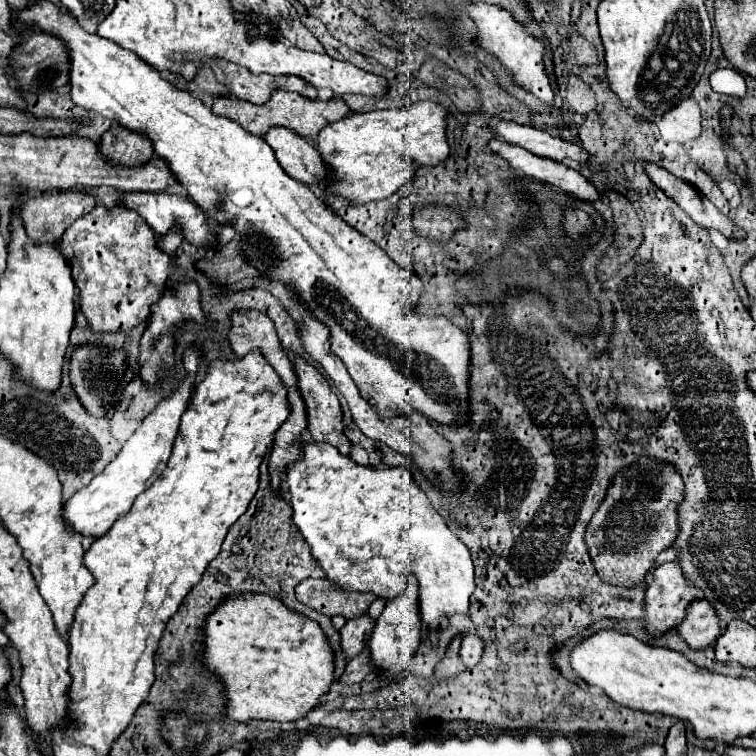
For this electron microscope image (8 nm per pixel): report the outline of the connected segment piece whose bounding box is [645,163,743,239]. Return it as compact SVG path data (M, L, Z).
M647 163L645 169L653 183L659 185L659 189L667 197L671 197L695 223L705 229L717 229L727 239L743 239L743 231L739 231L739 227L735 227L735 223L727 215L723 215L707 197L703 197L693 185L677 179L655 163Z

